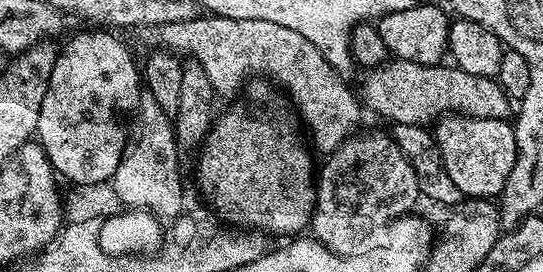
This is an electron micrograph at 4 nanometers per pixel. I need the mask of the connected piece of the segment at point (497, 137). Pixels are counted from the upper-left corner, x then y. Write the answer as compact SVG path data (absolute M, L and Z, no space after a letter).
M449 114L434 123L433 137L445 172L449 172L462 194L491 200L503 193L505 180L509 180L509 172L513 172L513 160L517 160L515 127L508 119Z

